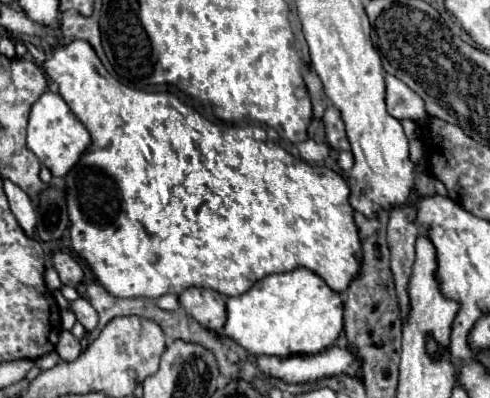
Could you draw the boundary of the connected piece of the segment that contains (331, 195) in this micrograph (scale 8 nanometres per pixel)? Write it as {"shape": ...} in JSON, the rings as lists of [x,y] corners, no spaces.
{"shape":[[[75,40],[69,46],[57,46],[51,54],[51,58],[43,64],[45,72],[53,82],[59,84],[59,94],[63,100],[69,104],[73,114],[79,118],[83,126],[87,126],[91,134],[91,152],[85,152],[79,164],[65,176],[67,182],[67,208],[69,208],[69,218],[71,218],[71,244],[73,250],[85,258],[97,276],[97,280],[103,284],[103,288],[119,298],[159,298],[163,294],[179,294],[185,288],[191,286],[201,286],[201,288],[211,288],[219,290],[223,296],[239,296],[247,292],[253,282],[277,274],[277,272],[291,272],[299,266],[313,270],[317,276],[321,276],[327,286],[333,292],[345,292],[359,276],[359,264],[363,260],[363,250],[361,250],[361,240],[359,240],[359,230],[353,220],[353,206],[349,204],[349,184],[345,182],[343,176],[337,172],[325,168],[325,166],[311,166],[299,158],[293,158],[289,152],[285,152],[279,144],[271,142],[261,126],[235,126],[235,124],[213,124],[205,120],[201,114],[197,114],[193,108],[185,106],[179,98],[175,98],[169,92],[141,92],[141,90],[131,90],[123,86],[119,80],[115,80],[101,64],[97,58],[95,50],[83,42]]]}

